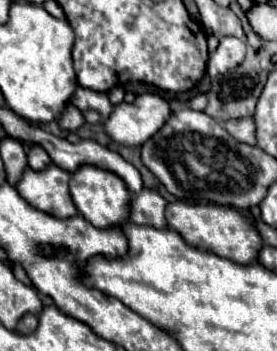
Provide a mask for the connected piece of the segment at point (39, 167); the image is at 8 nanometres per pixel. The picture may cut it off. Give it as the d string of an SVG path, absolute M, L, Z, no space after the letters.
M33 145L31 153L27 155L27 165L31 169L35 169L35 171L43 171L49 163L51 163L51 159L49 159L47 151L43 147L39 147L39 145Z

